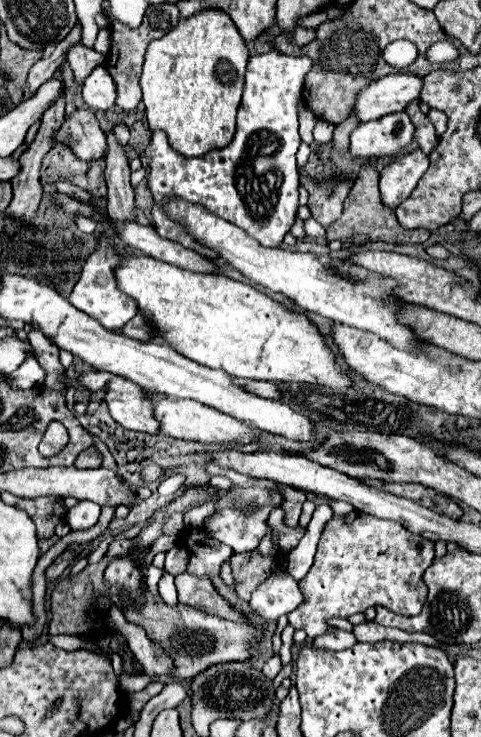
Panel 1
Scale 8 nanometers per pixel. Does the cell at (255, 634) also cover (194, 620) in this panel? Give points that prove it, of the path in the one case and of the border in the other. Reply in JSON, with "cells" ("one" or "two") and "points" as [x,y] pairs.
{"cells":"one","points":[[221,629]]}

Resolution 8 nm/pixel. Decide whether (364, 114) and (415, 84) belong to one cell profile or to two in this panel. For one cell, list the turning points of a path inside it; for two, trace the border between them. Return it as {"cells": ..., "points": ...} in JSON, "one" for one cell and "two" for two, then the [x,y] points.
{"cells":"one","points":[[405,82]]}

